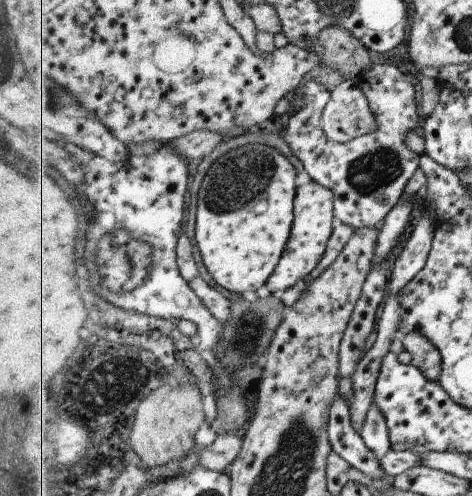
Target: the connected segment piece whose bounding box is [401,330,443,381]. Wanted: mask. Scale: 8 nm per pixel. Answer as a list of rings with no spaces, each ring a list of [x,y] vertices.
[[[415,330],[402,335],[401,341],[404,349],[412,357],[411,364],[425,373],[429,380],[439,381],[443,358],[437,346],[427,336],[423,336],[421,332],[416,332]]]

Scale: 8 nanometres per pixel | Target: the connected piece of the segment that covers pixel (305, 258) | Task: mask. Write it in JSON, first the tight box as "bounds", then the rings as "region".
{"bounds":[266,181,335,292],"region":[[[310,181],[308,184],[300,186],[298,196],[296,197],[294,204],[294,225],[290,235],[290,243],[285,246],[285,252],[283,252],[282,260],[279,261],[277,268],[269,282],[266,284],[266,288],[269,292],[277,292],[281,290],[283,292],[289,290],[289,288],[300,285],[305,276],[309,276],[325,254],[325,248],[327,248],[327,242],[333,234],[333,218],[334,214],[334,199],[335,194],[333,190],[318,184],[317,181]]]}

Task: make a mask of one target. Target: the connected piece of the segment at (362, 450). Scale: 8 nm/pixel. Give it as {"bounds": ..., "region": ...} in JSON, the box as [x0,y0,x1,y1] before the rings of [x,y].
{"bounds":[327,396,386,479],"region":[[[339,396],[331,406],[331,420],[327,426],[334,452],[347,460],[354,468],[375,479],[383,479],[386,475],[380,459],[365,445],[361,434],[355,430],[351,421],[350,404]]]}

